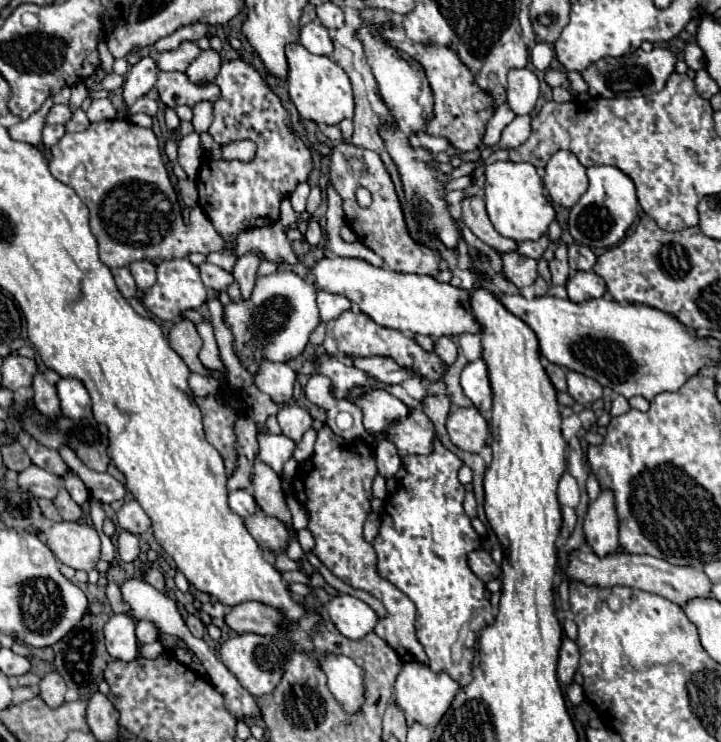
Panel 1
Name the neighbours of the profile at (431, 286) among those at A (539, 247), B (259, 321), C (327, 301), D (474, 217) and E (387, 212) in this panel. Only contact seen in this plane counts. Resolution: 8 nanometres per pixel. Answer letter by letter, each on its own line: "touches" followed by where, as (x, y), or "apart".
A: apart
B: touches (314, 285)
C: touches (339, 295)
D: apart
E: touches (408, 272)

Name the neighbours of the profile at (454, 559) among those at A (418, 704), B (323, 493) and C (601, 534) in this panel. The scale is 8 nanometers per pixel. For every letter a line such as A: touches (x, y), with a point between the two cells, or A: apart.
A: touches (445, 673)
B: touches (407, 597)
C: apart

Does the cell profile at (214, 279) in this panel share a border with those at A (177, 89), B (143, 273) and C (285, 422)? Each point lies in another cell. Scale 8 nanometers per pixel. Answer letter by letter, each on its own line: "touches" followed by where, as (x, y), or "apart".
A: apart
B: apart
C: apart

